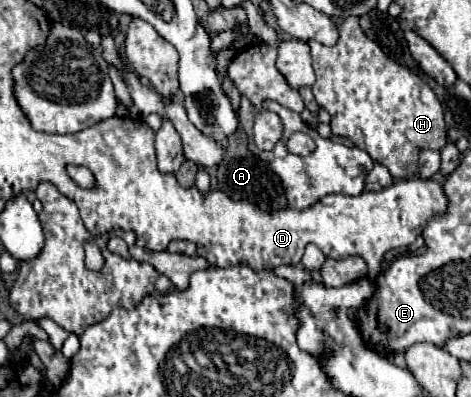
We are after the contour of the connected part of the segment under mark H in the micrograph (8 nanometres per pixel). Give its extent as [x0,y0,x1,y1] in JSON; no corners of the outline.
[313,17,445,179]

